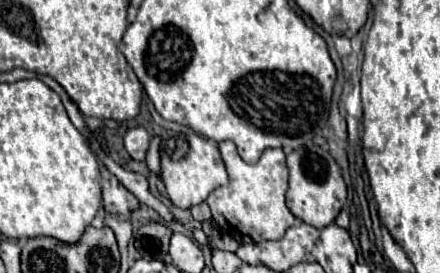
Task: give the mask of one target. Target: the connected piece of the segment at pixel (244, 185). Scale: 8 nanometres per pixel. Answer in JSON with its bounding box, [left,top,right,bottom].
[207,141,295,243]

